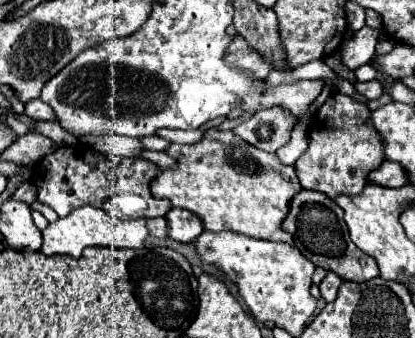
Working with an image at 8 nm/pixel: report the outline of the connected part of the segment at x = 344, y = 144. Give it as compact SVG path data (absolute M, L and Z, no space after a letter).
M333 92L327 102L319 108L309 128L309 148L297 160L297 178L303 188L323 192L335 200L341 194L357 196L367 184L367 174L377 168L383 158L383 142L379 134L367 124L369 108L341 92Z

